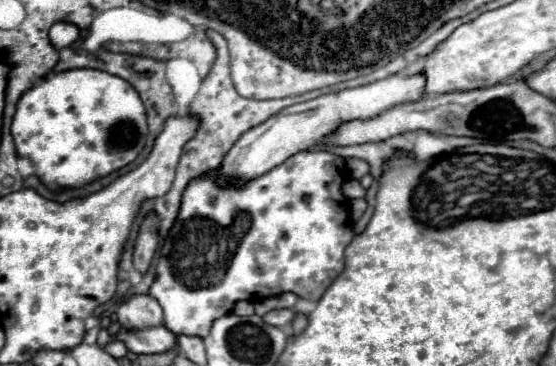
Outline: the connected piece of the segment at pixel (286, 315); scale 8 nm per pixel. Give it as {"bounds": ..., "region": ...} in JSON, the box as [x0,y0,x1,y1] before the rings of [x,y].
{"bounds":[263,309,293,329],"region":[[[277,309],[277,311],[269,311],[267,315],[263,315],[263,321],[267,325],[281,327],[281,329],[289,329],[291,319],[293,319],[293,309]]]}

